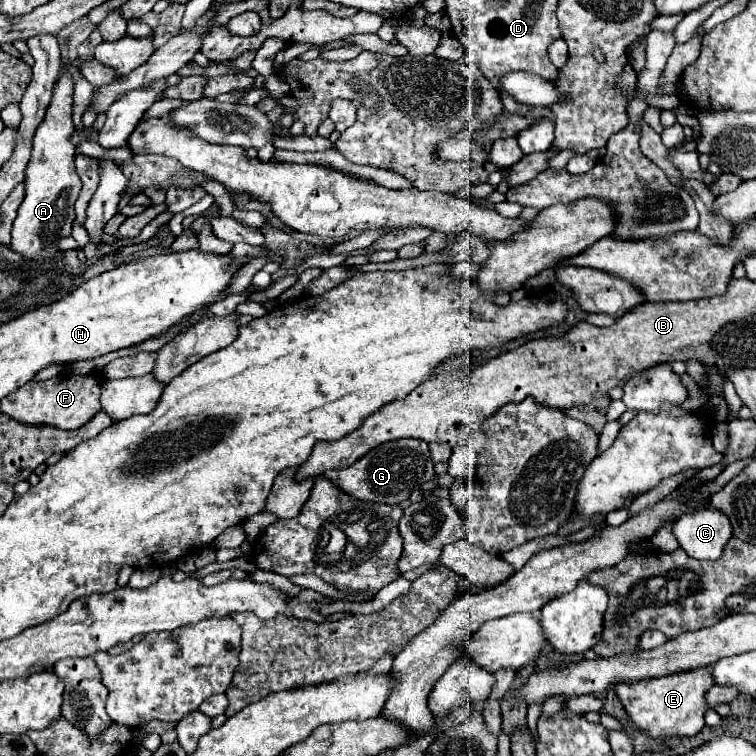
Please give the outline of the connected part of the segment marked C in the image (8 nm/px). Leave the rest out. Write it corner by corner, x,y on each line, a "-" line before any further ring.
707,506
699,512
681,516
673,524
679,546
697,560
715,560
731,538
731,524
723,512

